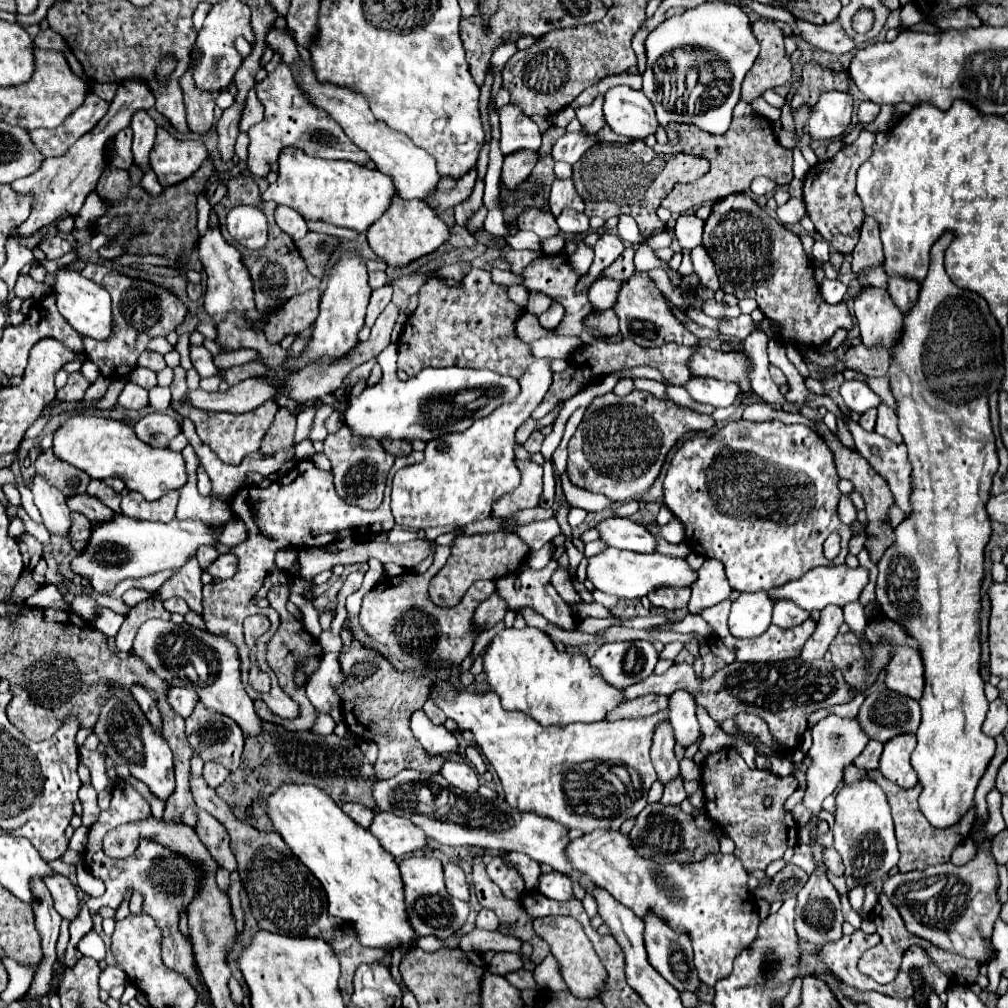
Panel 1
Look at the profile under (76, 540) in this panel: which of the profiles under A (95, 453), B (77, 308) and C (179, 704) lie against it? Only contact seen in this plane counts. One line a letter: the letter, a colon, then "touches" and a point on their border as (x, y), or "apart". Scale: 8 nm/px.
A: apart
B: apart
C: apart

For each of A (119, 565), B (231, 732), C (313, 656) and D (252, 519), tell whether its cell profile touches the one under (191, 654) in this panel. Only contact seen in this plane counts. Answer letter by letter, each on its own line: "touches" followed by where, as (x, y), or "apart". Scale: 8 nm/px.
A: apart
B: touches (223, 714)
C: touches (256, 712)
D: touches (232, 641)

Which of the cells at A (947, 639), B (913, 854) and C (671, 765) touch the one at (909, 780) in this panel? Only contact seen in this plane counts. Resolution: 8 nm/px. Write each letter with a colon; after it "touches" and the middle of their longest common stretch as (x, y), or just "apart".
A: touches (911, 761)
B: touches (899, 785)
C: apart

